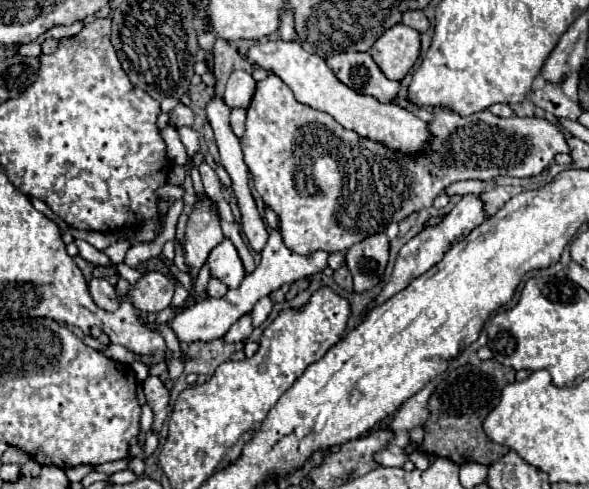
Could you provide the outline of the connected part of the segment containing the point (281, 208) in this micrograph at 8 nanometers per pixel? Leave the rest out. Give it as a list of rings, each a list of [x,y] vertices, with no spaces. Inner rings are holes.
[[[268,74],[262,82],[256,84],[256,92],[254,92],[254,98],[246,110],[246,134],[242,138],[242,152],[244,152],[244,162],[256,182],[256,190],[258,194],[262,196],[262,200],[278,214],[280,218],[280,234],[284,238],[284,244],[296,252],[296,254],[312,254],[316,252],[318,248],[348,248],[360,240],[364,240],[366,236],[372,236],[376,232],[384,232],[388,224],[392,222],[400,222],[404,220],[408,214],[412,212],[418,212],[422,208],[430,208],[434,198],[444,190],[448,188],[452,182],[458,182],[458,180],[492,180],[492,178],[498,178],[498,176],[536,176],[540,174],[542,170],[546,170],[552,162],[554,162],[554,156],[558,152],[570,152],[568,146],[566,146],[566,140],[564,140],[564,134],[554,126],[550,124],[548,120],[540,120],[540,118],[518,118],[518,116],[510,116],[510,118],[500,118],[500,116],[494,116],[490,110],[482,110],[482,112],[474,112],[470,116],[460,116],[448,108],[434,108],[434,120],[428,122],[428,130],[430,130],[430,140],[426,144],[426,150],[420,152],[420,154],[402,154],[402,152],[396,152],[396,150],[390,150],[388,146],[384,146],[382,142],[374,142],[374,140],[366,140],[362,136],[358,136],[356,132],[352,130],[346,130],[344,126],[340,126],[330,114],[326,112],[320,112],[320,110],[314,110],[306,104],[300,104],[292,90],[276,76],[276,74]]]

